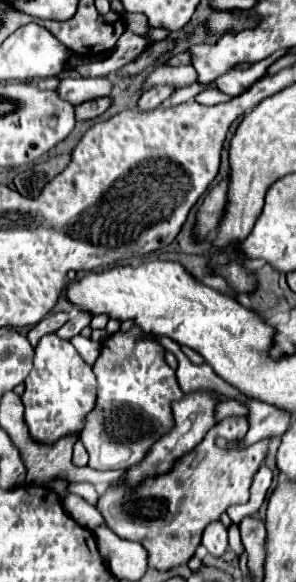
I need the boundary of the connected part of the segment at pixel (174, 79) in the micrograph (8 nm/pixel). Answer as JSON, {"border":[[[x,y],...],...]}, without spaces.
{"border":[[[160,64],[152,74],[148,74],[148,78],[142,84],[142,92],[146,88],[152,88],[156,84],[168,84],[174,88],[184,88],[196,82],[196,70],[192,65],[168,66],[168,64]]]}

